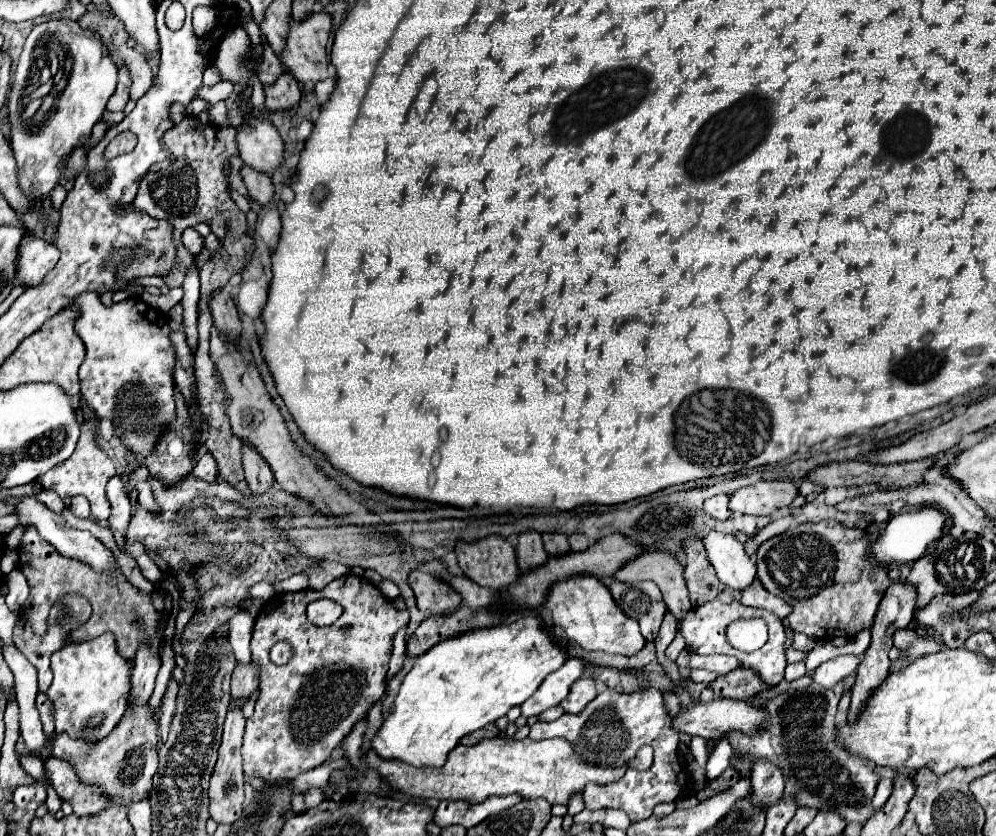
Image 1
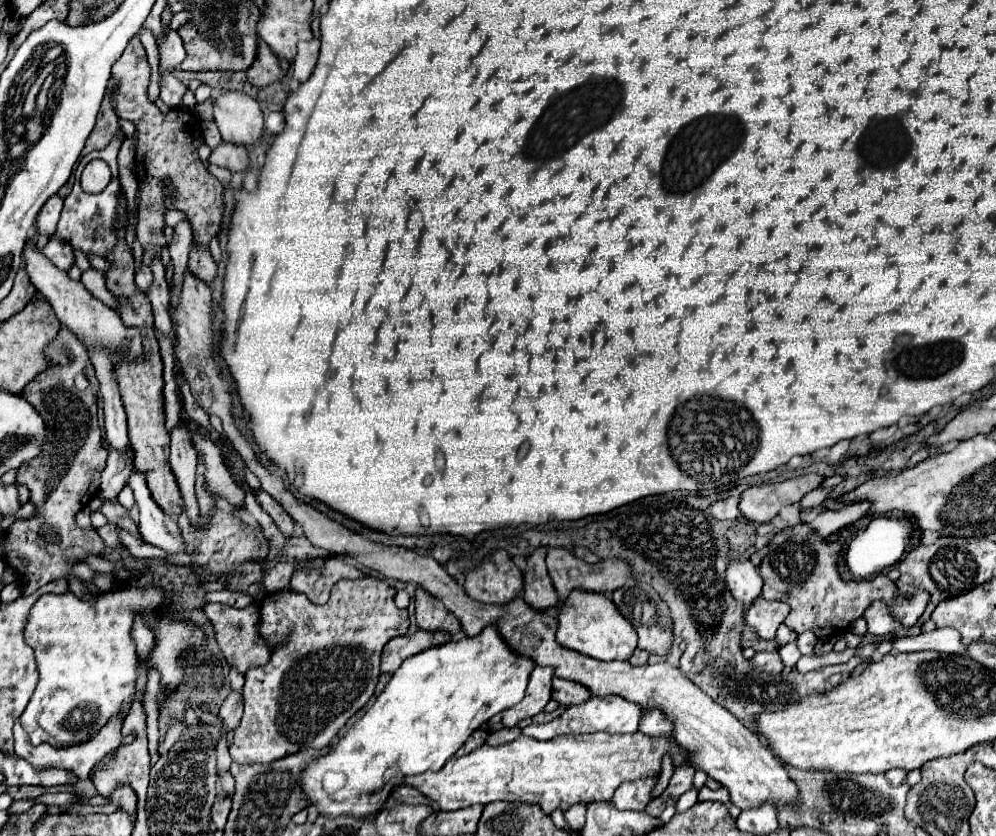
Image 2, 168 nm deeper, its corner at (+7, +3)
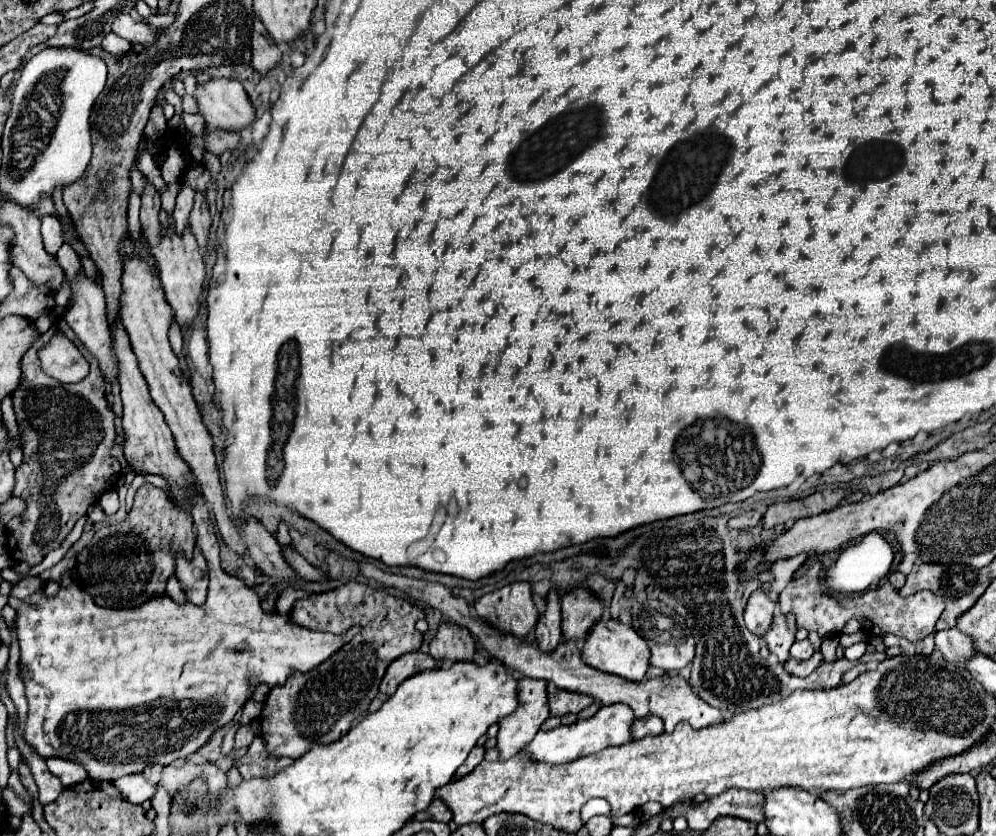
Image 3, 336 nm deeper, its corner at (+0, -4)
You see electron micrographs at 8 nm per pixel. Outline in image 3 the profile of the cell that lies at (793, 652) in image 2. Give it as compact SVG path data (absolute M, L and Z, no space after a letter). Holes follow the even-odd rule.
M803 640L803 642L795 642L791 646L791 658L797 658L797 660L807 660L813 656L813 646L809 640Z

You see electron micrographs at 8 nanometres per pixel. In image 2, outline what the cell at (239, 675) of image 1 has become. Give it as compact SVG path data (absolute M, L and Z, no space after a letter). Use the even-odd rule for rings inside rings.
M232 691L232 693L226 697L226 701L222 703L220 713L218 713L218 717L222 719L222 725L224 725L224 731L226 731L226 733L228 733L228 731L234 731L234 729L240 725L242 709L244 709L242 695Z

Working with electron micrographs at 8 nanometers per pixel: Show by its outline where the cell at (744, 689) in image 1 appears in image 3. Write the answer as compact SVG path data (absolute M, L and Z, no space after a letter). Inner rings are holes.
M817 652L815 656L811 656L809 660L805 660L805 662L797 662L797 660L787 660L785 664L783 664L783 668L789 672L789 674L793 674L793 676L809 676L819 664L821 664L821 660L823 660L823 656L821 656L821 652Z

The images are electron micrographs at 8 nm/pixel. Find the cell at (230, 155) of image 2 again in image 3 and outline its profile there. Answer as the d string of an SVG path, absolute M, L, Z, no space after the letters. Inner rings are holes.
M209 130L207 138L205 138L205 148L215 154L221 156L223 152L233 152L241 142L241 136L235 132L221 132L221 130Z

